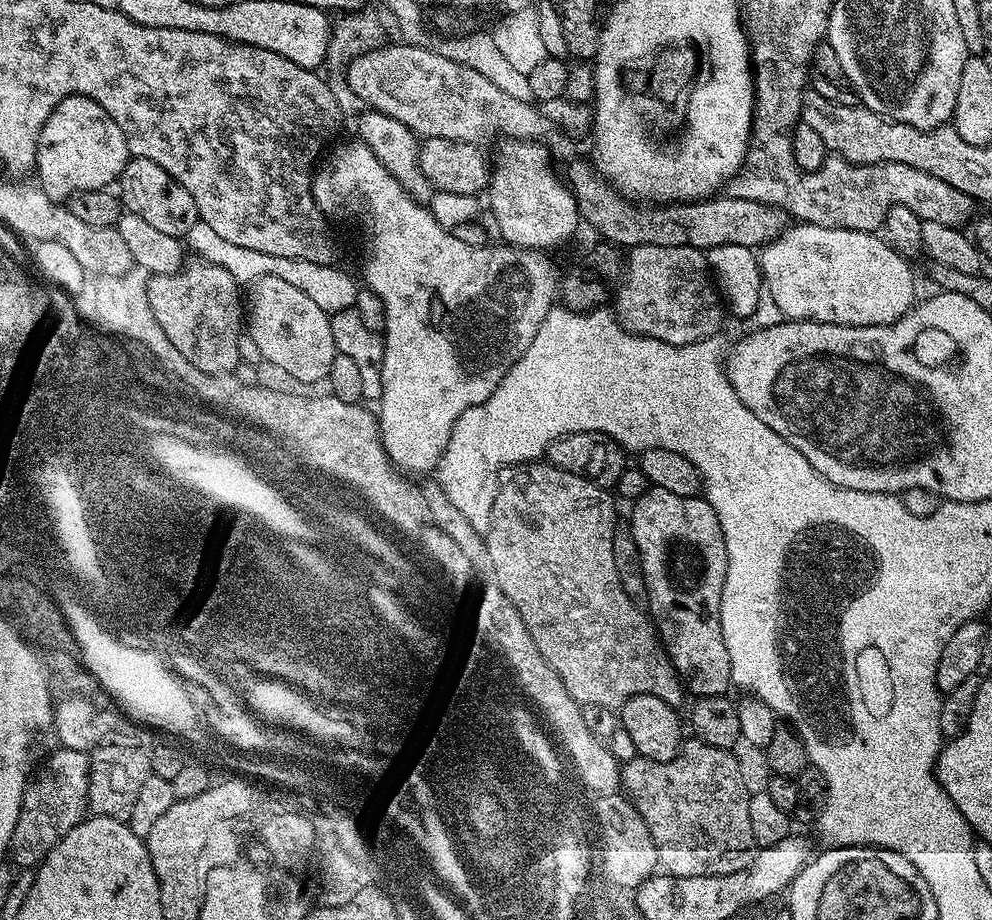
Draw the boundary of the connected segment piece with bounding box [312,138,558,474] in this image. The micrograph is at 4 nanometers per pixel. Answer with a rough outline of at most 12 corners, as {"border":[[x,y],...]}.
{"border":[[359,138],[312,174],[382,298],[385,452],[433,471],[557,303],[468,245]]}

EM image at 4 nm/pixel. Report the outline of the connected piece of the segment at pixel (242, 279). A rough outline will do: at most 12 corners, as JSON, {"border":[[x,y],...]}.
{"border":[[200,219],[186,244],[241,286],[277,276],[326,313],[355,305],[336,264],[246,250]]}

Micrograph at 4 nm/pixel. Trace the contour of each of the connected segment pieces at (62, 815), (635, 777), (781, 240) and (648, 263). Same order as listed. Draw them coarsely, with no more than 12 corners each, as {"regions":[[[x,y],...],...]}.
{"regions":[[[63,746],[24,788],[9,845],[37,867],[85,819],[91,757]],[[689,739],[622,768],[673,876],[750,866],[736,752]],[[796,222],[759,249],[789,320],[892,324],[911,263],[870,232]],[[638,246],[614,292],[630,332],[693,344],[726,317],[707,255]]]}

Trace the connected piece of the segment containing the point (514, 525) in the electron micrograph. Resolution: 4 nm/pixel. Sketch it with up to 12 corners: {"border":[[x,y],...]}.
{"border":[[496,473],[490,571],[581,706],[686,689],[609,489]]}

